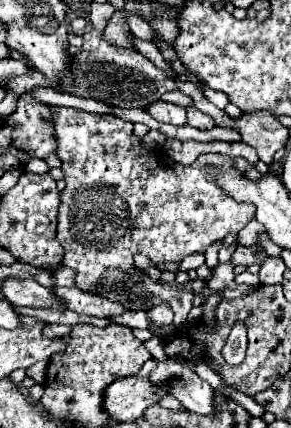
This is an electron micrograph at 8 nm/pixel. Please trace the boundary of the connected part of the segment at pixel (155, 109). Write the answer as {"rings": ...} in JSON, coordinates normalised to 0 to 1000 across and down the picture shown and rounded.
{"rings":[[[536,236],[529,245],[515,245],[502,255],[536,283],[550,287],[591,287],[591,292],[639,292],[646,278],[639,278],[639,255],[632,250],[612,250],[612,245],[591,245],[591,241],[564,241],[564,236]]]}

